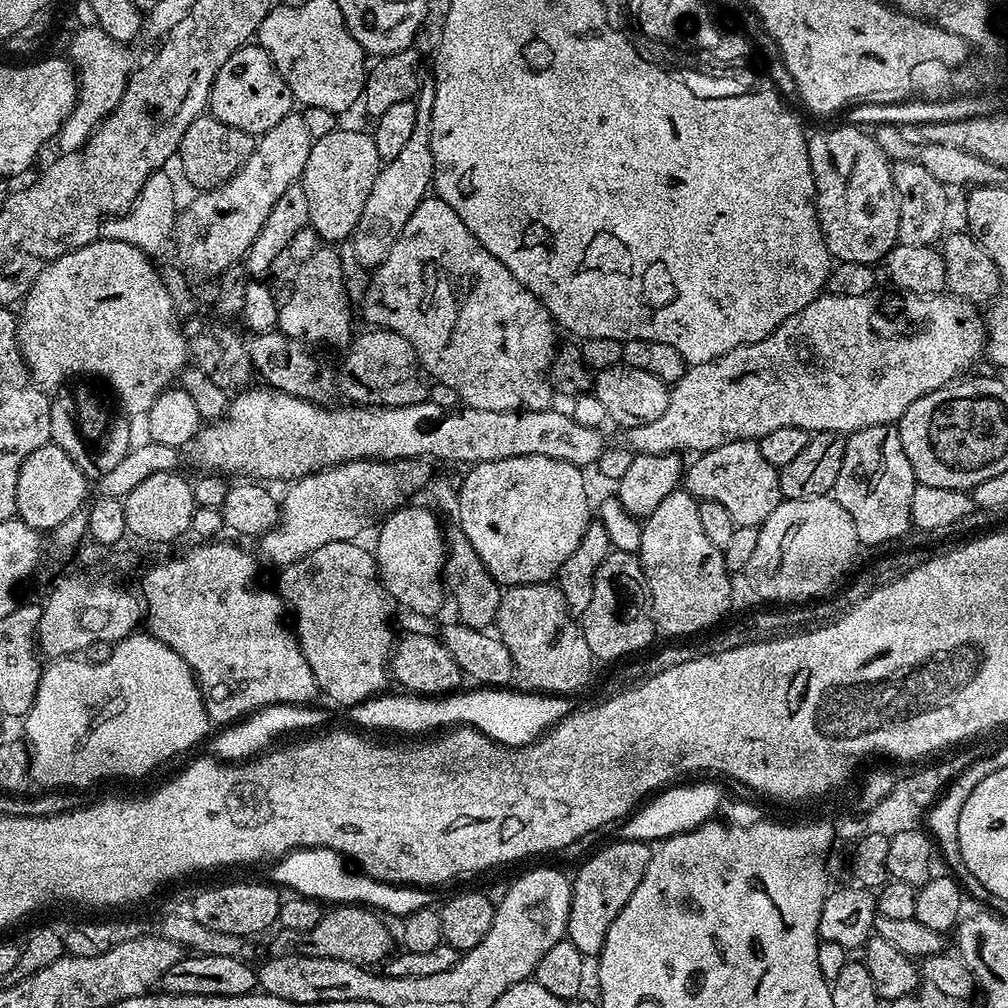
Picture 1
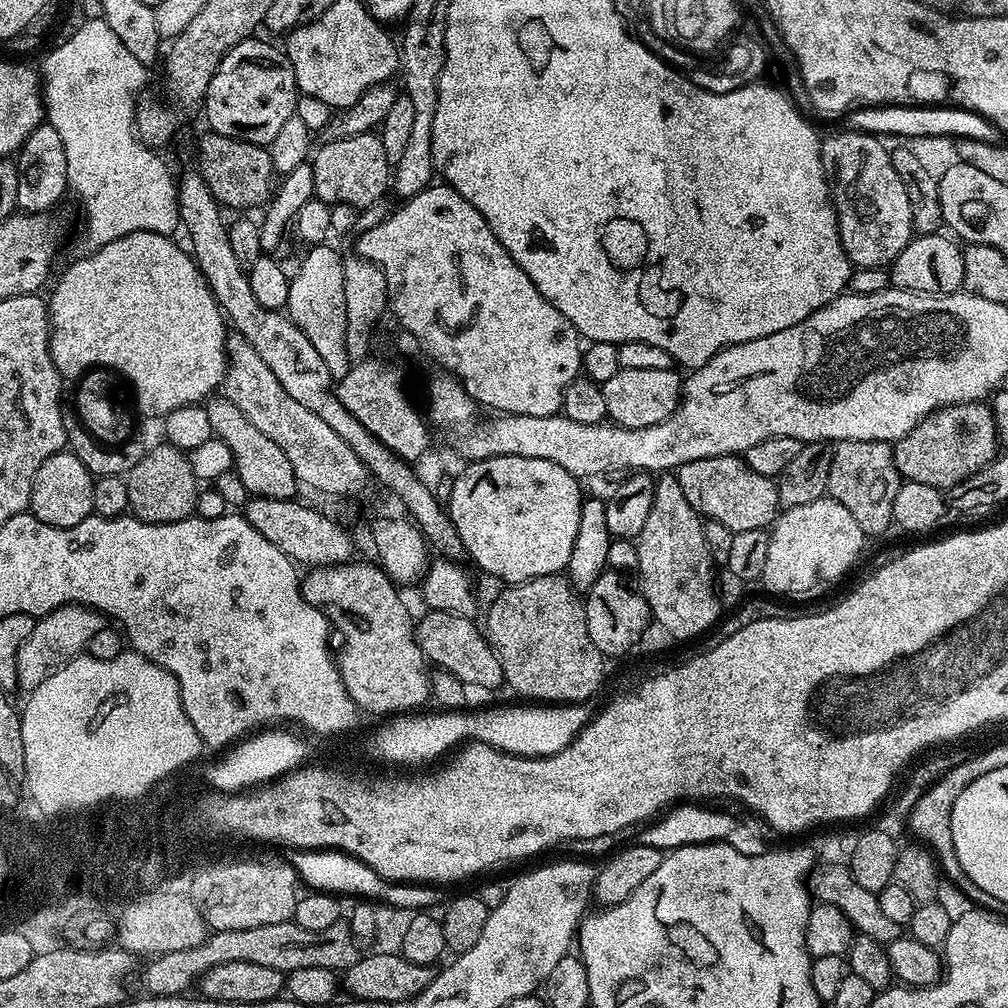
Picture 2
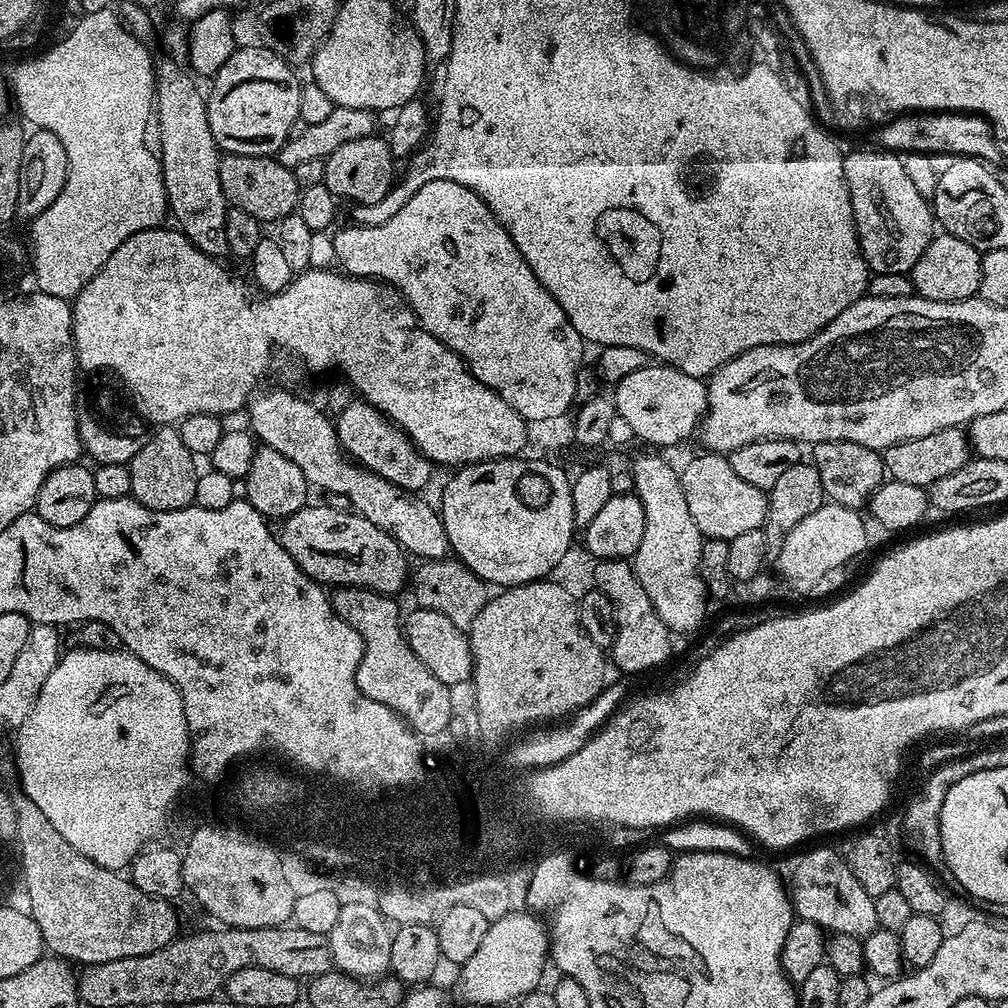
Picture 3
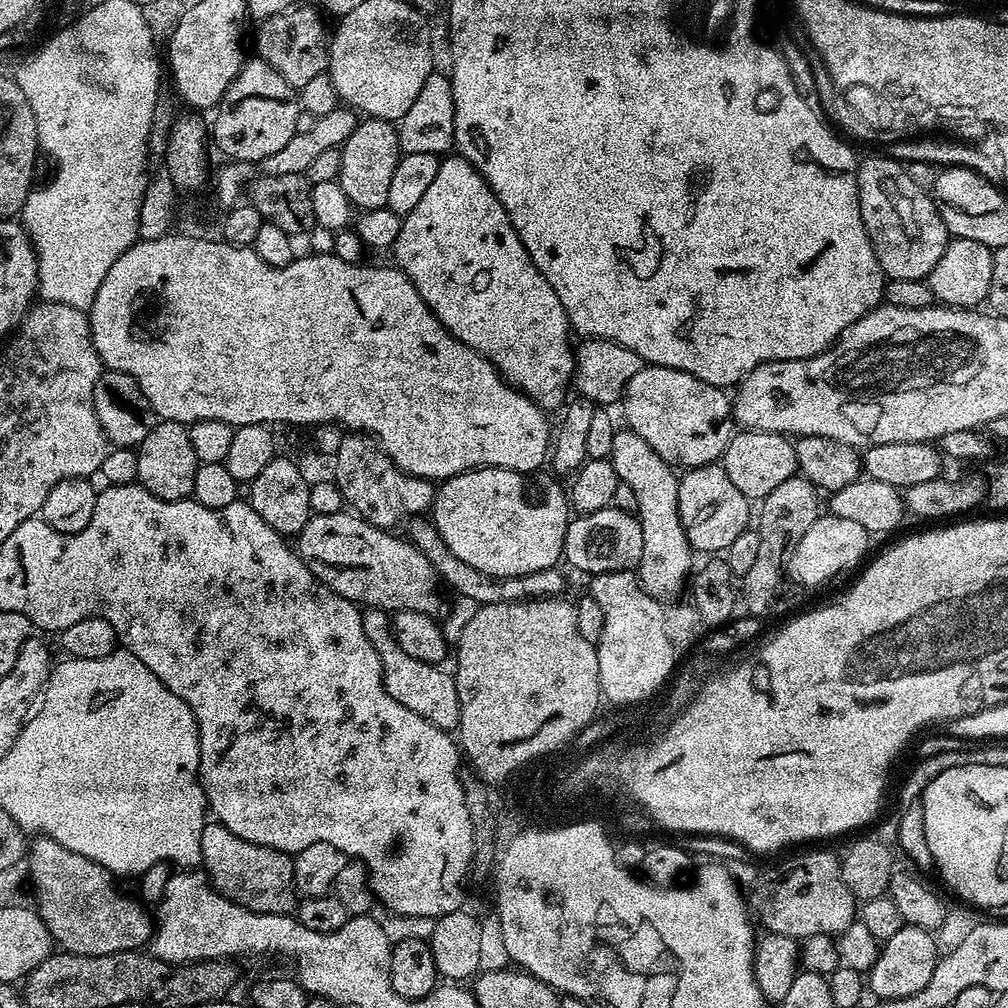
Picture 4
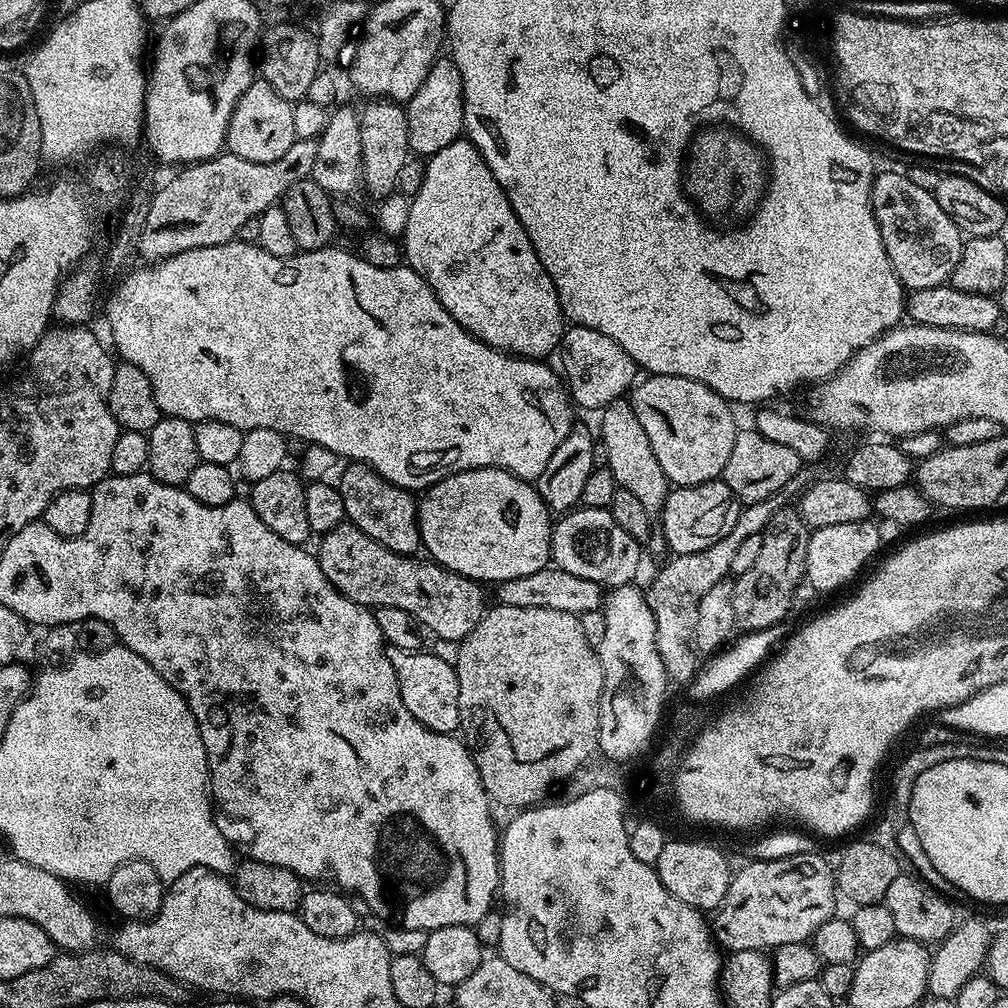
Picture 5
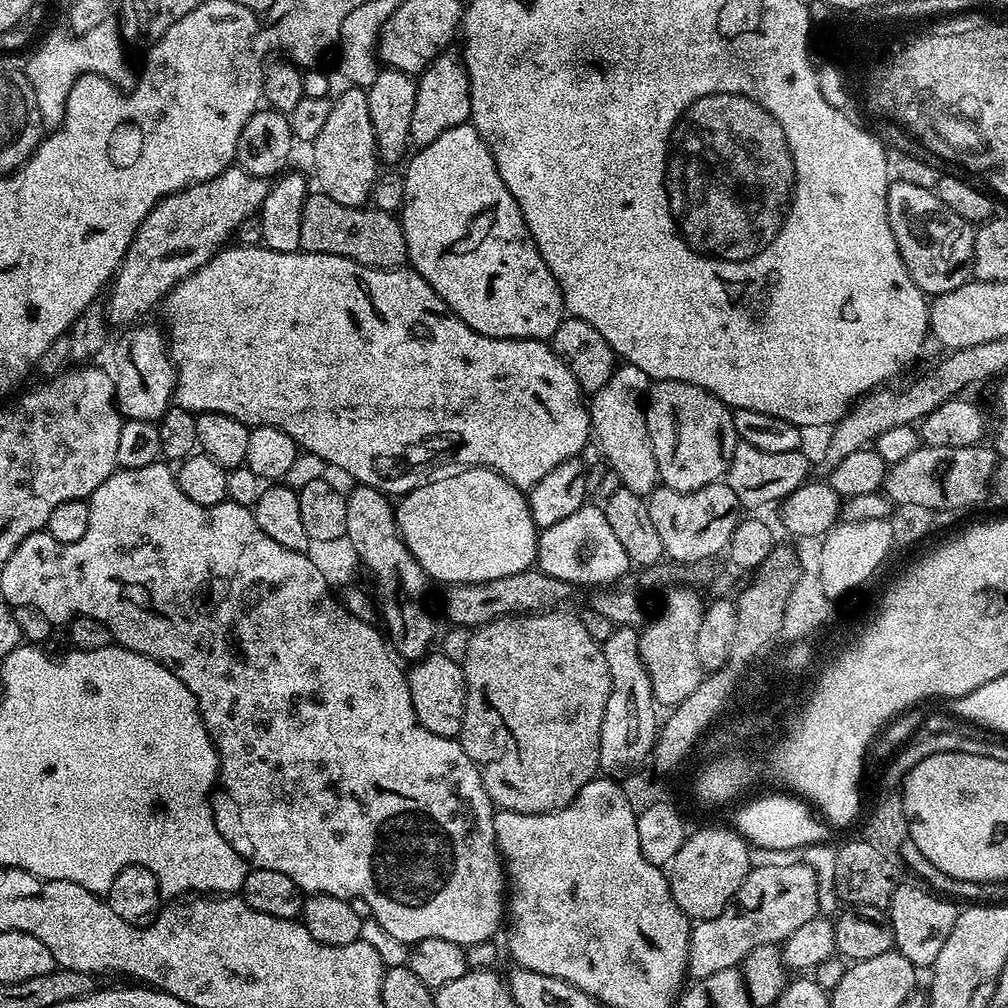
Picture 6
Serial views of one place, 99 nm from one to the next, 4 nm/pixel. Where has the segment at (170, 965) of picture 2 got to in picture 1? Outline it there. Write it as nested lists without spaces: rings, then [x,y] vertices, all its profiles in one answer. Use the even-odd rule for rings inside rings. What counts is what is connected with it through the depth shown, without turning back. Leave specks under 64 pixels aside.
[[[332,906],[325,911],[324,916],[314,926],[314,930],[305,932],[277,931],[276,941],[272,944],[271,951],[282,956],[317,956],[318,958],[336,958],[345,962],[352,962],[363,966],[376,966],[393,955],[392,940],[394,944],[394,932],[387,928],[381,917],[372,908],[367,906]]]

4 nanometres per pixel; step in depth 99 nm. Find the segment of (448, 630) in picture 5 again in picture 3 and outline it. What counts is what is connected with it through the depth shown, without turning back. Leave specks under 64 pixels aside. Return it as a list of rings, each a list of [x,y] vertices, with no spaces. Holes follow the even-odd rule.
[[[327,502],[309,503],[286,517],[279,525],[278,539],[286,554],[321,586],[365,588],[392,596],[410,576],[409,557],[395,538],[357,511],[332,509]]]

